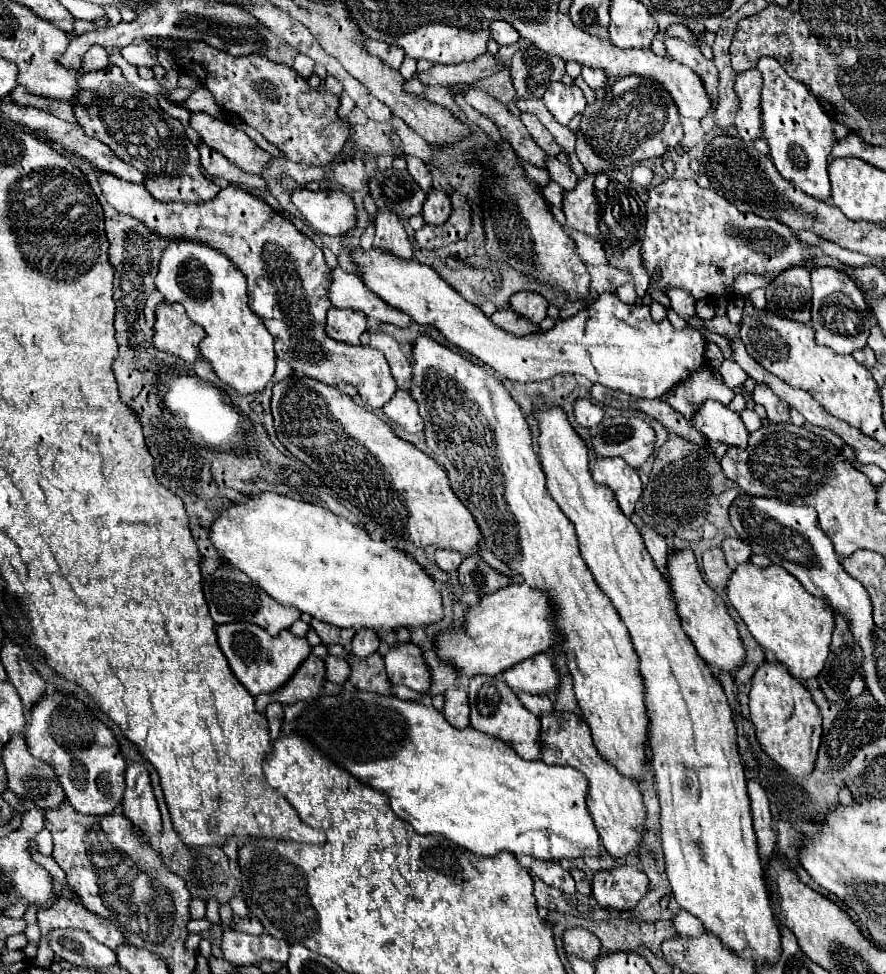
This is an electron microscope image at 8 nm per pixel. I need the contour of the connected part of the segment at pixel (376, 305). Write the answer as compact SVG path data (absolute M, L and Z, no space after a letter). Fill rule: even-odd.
M335 266L331 270L331 284L327 290L327 298L331 306L343 308L343 310L359 310L367 318L389 322L399 328L411 326L411 318L403 314L401 310L395 310L387 306L377 294L373 294L357 274L343 272L341 266Z

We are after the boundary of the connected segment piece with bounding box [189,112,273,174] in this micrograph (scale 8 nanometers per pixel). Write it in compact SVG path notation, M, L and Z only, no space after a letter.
M191 112L191 128L197 130L207 146L221 152L229 162L241 166L241 170L251 174L261 174L269 168L273 156L253 144L253 140L239 128L231 126L225 120L213 118L203 112Z

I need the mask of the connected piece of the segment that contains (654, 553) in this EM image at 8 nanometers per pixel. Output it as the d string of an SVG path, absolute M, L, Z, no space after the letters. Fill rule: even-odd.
M643 526L643 540L645 540L645 546L647 546L647 552L651 554L655 566L659 568L659 572L663 574L663 578L667 580L669 578L669 572L667 572L667 560L669 560L669 554L667 554L667 542L665 538L661 538L653 528L649 526Z

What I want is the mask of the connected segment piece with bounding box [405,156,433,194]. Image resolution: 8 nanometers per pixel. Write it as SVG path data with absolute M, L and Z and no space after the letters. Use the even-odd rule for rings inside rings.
M405 156L405 160L407 160L409 174L421 186L421 190L425 190L425 194L427 194L433 188L431 186L431 172L429 172L429 168L425 166L425 162L421 158L415 158L415 156Z

